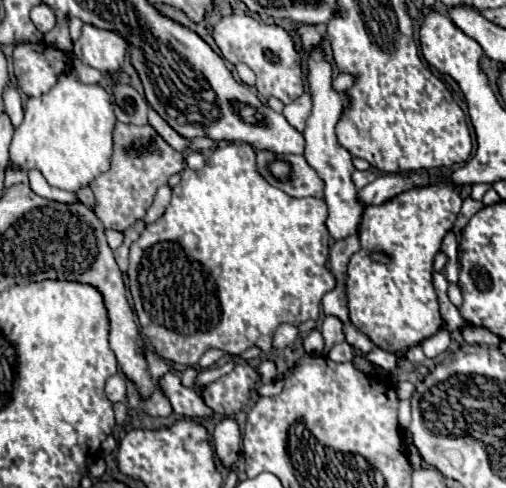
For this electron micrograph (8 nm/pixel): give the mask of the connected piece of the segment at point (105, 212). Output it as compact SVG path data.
M118 122L114 132L112 166L106 174L100 174L90 182L90 188L96 198L96 216L102 220L104 228L124 232L136 220L144 218L144 214L152 206L156 190L166 184L172 174L178 174L184 168L184 156L172 150L152 126L134 126Z

